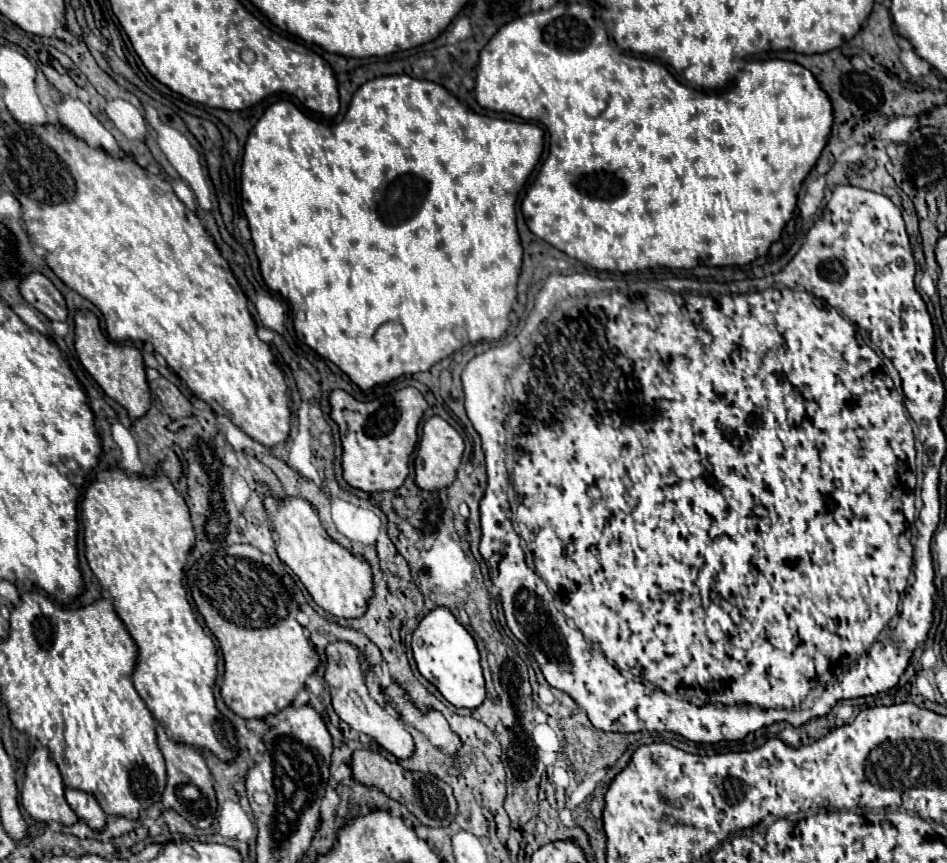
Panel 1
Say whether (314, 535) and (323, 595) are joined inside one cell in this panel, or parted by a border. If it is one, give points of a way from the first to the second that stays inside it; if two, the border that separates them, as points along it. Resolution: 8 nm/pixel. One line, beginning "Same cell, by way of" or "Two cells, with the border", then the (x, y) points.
Same cell, by way of (310, 564), (319, 577), (319, 591)

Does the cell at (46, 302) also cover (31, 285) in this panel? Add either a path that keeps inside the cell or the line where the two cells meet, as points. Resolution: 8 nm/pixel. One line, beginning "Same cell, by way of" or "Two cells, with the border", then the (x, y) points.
Same cell, by way of (39, 293)

